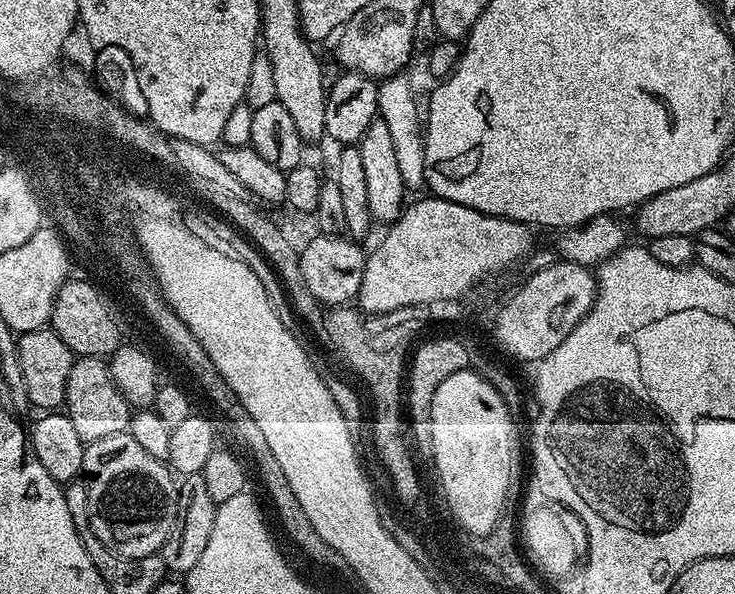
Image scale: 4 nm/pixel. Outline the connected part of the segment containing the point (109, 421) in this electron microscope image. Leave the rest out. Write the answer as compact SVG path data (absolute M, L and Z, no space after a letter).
M76 356L73 359L70 378L66 378L63 407L70 422L74 422L74 430L78 438L82 438L86 446L98 442L98 438L127 432L133 413L133 409L118 390L118 386L114 386L107 363L98 356Z

